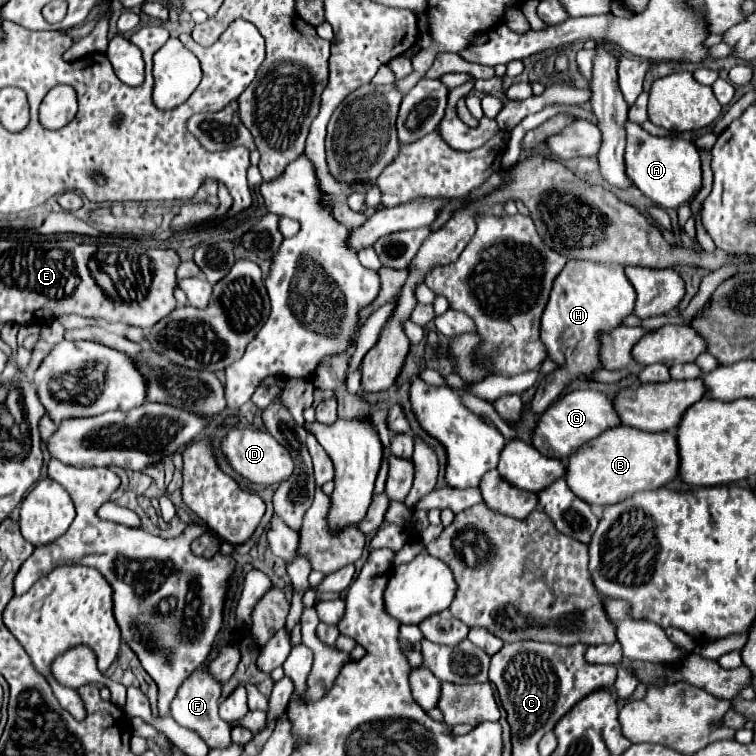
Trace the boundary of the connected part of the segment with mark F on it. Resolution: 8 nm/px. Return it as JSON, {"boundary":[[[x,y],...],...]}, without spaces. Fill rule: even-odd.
{"boundary":[[[210,657],[180,685],[178,695],[172,701],[172,719],[178,725],[196,731],[206,741],[206,745],[210,749],[212,747],[228,747],[232,743],[232,739],[230,739],[230,725],[218,717],[220,683],[218,681],[212,681],[210,677],[204,677],[204,665],[208,661],[210,661]]]}

